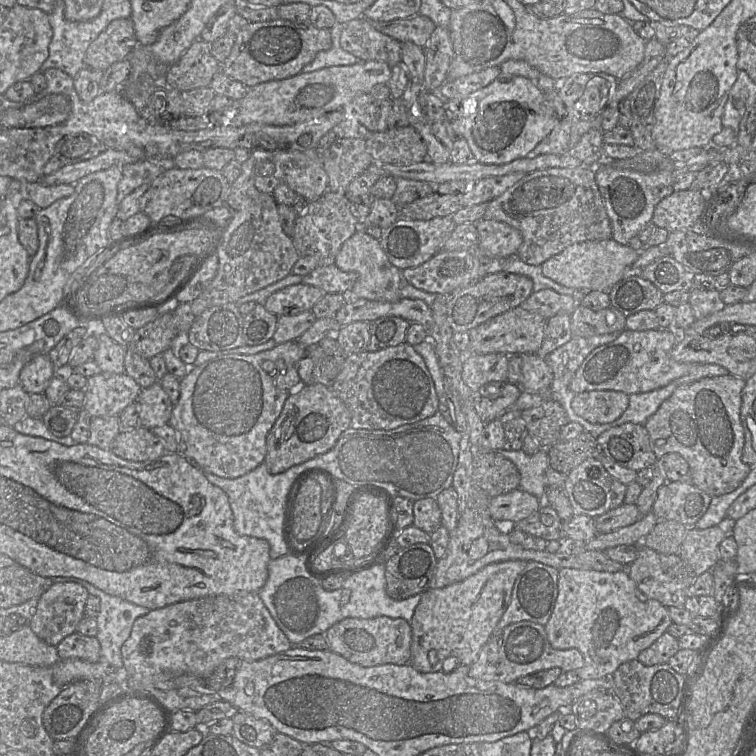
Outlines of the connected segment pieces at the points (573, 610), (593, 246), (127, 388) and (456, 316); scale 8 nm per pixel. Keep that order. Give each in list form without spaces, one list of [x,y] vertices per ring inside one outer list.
[[[573,568],[559,569],[559,578],[557,584],[557,598],[555,601],[554,609],[546,623],[545,630],[547,638],[551,646],[558,650],[575,648],[581,652],[584,658],[583,666],[576,670],[580,680],[610,678],[613,672],[624,662],[638,658],[639,653],[648,648],[654,641],[656,641],[664,632],[666,632],[669,625],[672,623],[668,608],[662,605],[659,601],[648,598],[636,586],[635,582],[630,578],[629,574],[625,571],[618,572],[604,572],[595,570],[582,570]]]
[[[614,239],[600,241],[583,241],[566,247],[562,252],[546,260],[542,265],[544,276],[553,281],[578,290],[580,293],[589,291],[608,291],[628,272],[637,260],[639,252],[629,245],[622,245]]]
[[[99,373],[87,378],[83,410],[91,418],[119,416],[130,404],[135,403],[142,387],[123,374]]]
[[[501,271],[450,294],[447,315],[454,332],[466,332],[510,309],[521,306],[533,293],[533,281],[524,275]]]

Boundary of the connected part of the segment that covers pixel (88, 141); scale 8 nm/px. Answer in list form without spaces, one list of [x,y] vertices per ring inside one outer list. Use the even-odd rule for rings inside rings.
[[[74,133],[62,137],[54,148],[53,155],[62,165],[74,164],[98,156],[107,147],[95,136]]]

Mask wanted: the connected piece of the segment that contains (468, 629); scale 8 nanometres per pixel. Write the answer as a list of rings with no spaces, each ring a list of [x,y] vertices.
[[[508,560],[492,563],[465,580],[443,588],[430,588],[422,593],[411,620],[412,642],[410,664],[423,673],[454,671],[459,666],[471,666],[488,642],[507,609],[514,583],[528,561]]]

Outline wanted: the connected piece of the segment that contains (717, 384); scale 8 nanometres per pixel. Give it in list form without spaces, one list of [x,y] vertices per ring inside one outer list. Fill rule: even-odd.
[[[727,374],[679,385],[649,417],[645,428],[656,462],[653,478],[643,487],[636,502],[640,517],[652,511],[658,489],[666,482],[661,458],[667,453],[680,454],[689,464],[692,484],[712,497],[736,490],[746,479],[751,467],[742,461],[745,436],[741,405],[745,383],[742,378]]]

